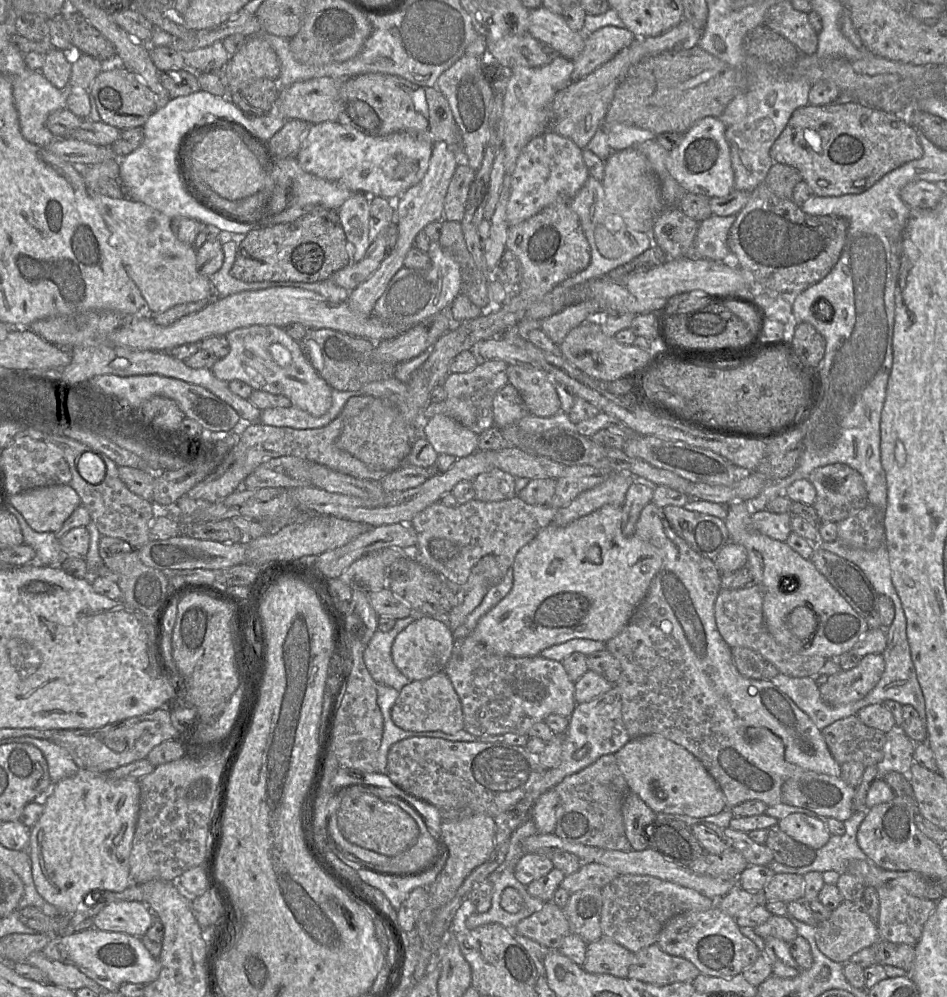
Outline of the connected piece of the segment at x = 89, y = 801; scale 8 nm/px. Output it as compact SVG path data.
M79 769L78 773L72 777L60 780L52 784L52 789L48 792L48 797L44 802L44 810L31 828L29 855L31 858L33 880L38 893L50 904L56 906L60 913L73 914L84 896L93 890L108 890L120 892L132 884L139 884L132 880L129 866L129 856L132 848L132 841L135 834L138 813L140 808L140 784L137 780L112 779L107 774L92 772L85 769Z

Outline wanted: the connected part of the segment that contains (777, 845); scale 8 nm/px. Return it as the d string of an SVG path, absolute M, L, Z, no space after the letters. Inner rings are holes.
M773 825L767 831L765 845L771 850L775 862L788 867L802 868L816 857L817 850L795 841L778 825Z

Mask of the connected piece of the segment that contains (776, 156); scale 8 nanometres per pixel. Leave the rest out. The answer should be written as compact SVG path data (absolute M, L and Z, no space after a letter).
M842 99L829 105L806 105L794 111L787 125L770 148L774 163L796 168L815 196L837 197L860 194L892 170L921 158L923 149L916 129L908 122L907 114L893 114L867 107L853 100Z

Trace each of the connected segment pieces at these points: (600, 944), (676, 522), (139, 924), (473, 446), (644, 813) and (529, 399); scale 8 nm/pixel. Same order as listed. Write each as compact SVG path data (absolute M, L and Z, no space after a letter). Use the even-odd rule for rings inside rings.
M602 936L588 943L586 957L581 967L592 974L609 974L619 978L628 978L634 956L635 953Z
M675 505L664 507L663 512L671 527L704 557L714 560L729 542L726 523L716 516Z
M113 901L94 917L93 927L99 930L143 936L153 922L153 912L139 901Z
M437 414L425 419L422 434L438 454L461 458L470 455L478 448L478 435L447 414Z
M629 791L622 803L622 816L632 849L647 849L647 827L655 821L657 814L636 793Z
M508 365L507 376L508 382L521 395L529 413L546 418L560 411L555 382L543 369L532 365Z

